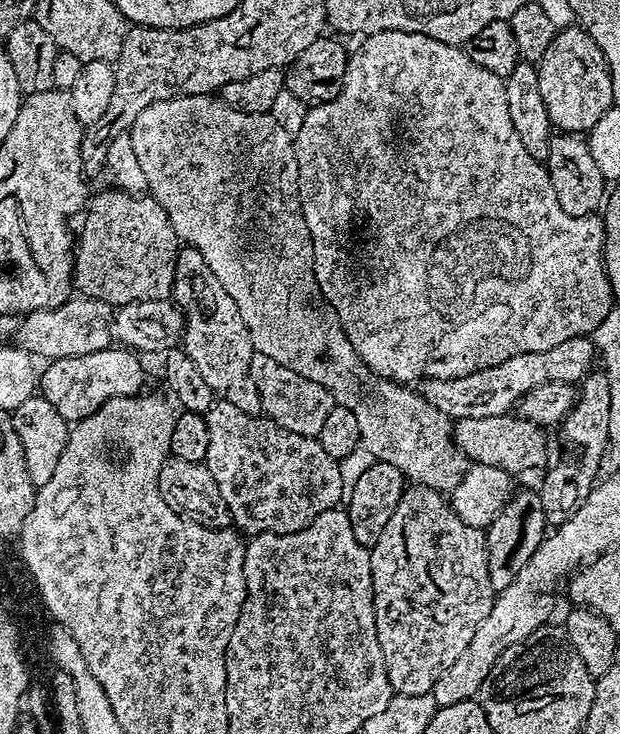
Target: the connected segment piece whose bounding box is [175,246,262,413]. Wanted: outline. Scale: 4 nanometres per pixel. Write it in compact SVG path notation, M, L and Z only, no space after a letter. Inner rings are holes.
M184 246L177 252L175 291L178 296L180 292L178 304L186 317L182 350L194 362L202 382L206 382L206 386L210 386L212 393L219 399L238 406L244 412L255 413L261 407L262 401L254 383L252 366L254 349L248 327L246 322L242 322L240 311L234 306L234 298L230 298L230 294L226 294L226 290L222 290L222 282L218 282L218 278L214 278L210 266L206 266L206 258L202 258L202 254L198 254L198 250Z

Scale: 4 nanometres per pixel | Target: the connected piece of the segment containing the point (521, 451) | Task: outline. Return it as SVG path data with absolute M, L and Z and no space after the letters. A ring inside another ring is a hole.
M509 414L500 417L466 418L454 424L454 439L457 448L472 464L494 466L509 474L536 468L544 460L545 429L534 422L523 420L519 415Z

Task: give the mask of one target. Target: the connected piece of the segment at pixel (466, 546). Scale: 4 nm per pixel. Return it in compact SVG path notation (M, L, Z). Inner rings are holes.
M412 484L405 487L398 506L394 506L394 514L390 514L390 522L386 522L386 530L382 530L378 542L371 545L370 570L372 571L370 585L372 608L376 611L376 640L380 643L381 654L384 655L384 672L388 675L385 676L386 682L397 696L429 695L436 679L447 668L454 666L454 662L460 653L459 647L448 648L448 640L444 636L461 636L465 641L474 638L474 630L478 630L478 626L488 617L492 609L494 593L490 586L490 574L488 573L488 546L485 533L474 526L466 526L466 522L462 522L462 518L458 518L458 514L452 508L451 503L441 493L435 492L433 488L428 488L425 484ZM471 596L476 599L476 609L473 612L468 608L463 608L463 604Z

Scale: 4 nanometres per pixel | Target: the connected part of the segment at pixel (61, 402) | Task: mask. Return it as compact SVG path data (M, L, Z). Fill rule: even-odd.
M109 346L98 350L96 353L53 360L47 365L48 369L45 372L43 369L39 373L39 395L44 396L46 402L50 402L50 406L54 406L54 410L58 410L58 414L62 414L64 420L69 422L81 420L90 414L94 414L94 410L101 408L106 401L113 400L119 396L134 396L143 389L140 387L144 384L144 368L140 365L139 358L141 357L135 351L129 350L127 347Z

